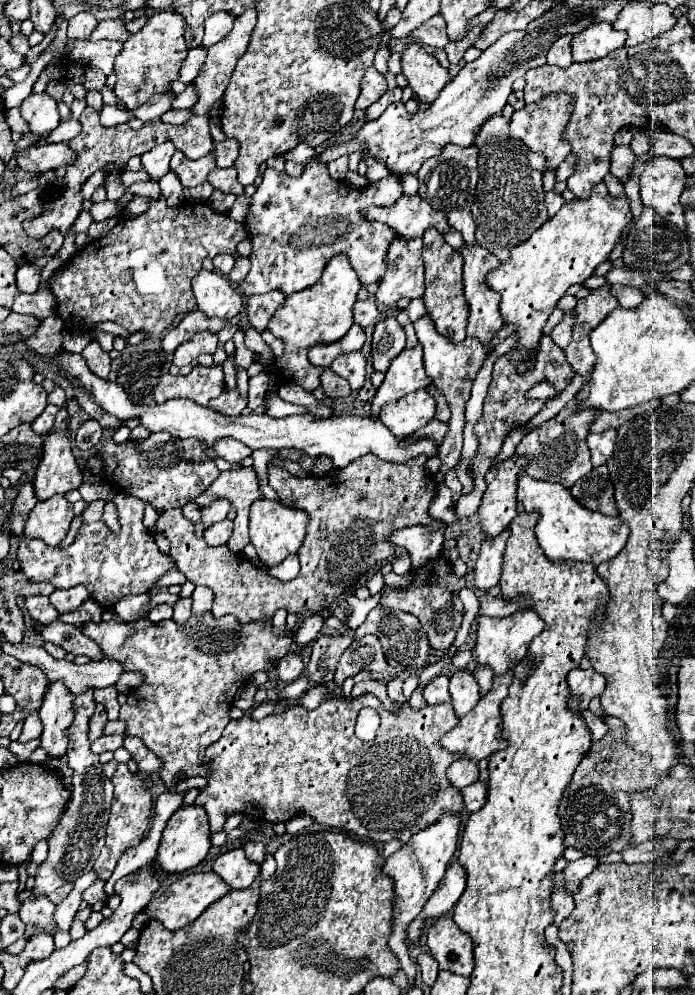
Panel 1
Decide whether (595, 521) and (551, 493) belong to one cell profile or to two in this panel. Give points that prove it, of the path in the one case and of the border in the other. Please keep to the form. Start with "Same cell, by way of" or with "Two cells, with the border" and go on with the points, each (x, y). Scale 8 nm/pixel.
Same cell, by way of (576, 521)

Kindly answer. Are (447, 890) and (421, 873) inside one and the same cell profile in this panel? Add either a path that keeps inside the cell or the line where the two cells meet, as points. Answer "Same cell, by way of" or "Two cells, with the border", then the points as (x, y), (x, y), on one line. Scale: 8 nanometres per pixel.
Two cells, with the border (416, 917), (423, 911), (423, 906), (430, 900), (433, 892), (436, 892), (437, 886), (439, 886), (443, 876), (445, 876), (448, 865), (452, 863)

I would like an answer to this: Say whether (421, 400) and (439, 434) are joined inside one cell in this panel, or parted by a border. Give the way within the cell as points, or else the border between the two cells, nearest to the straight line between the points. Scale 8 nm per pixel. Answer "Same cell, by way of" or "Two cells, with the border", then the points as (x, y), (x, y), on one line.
Two cells, with the border (407, 439), (411, 434), (413, 434), (413, 432), (419, 430), (419, 428), (424, 428), (425, 424), (428, 424), (435, 417)

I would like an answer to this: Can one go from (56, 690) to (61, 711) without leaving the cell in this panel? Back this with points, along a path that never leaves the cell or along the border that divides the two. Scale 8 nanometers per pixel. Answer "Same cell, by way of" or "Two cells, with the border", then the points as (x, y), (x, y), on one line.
Same cell, by way of (61, 703)

